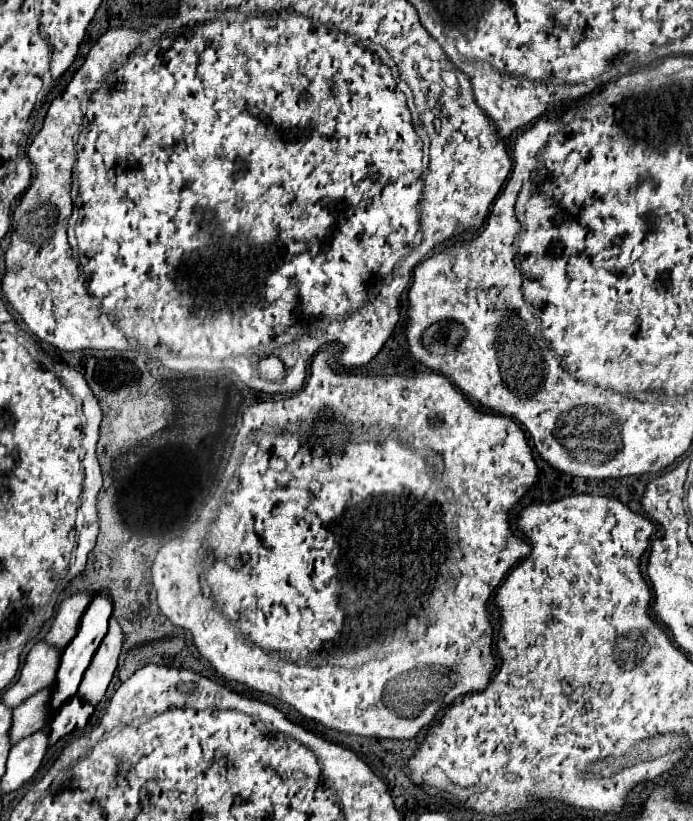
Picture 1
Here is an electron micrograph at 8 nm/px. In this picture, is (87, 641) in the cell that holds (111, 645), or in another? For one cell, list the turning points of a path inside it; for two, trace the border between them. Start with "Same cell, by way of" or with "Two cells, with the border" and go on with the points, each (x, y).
Two cells, with the border (77, 695), (84, 672), (88, 669), (92, 656), (94, 656), (97, 647), (100, 646), (104, 636), (107, 634), (109, 621), (112, 617)

